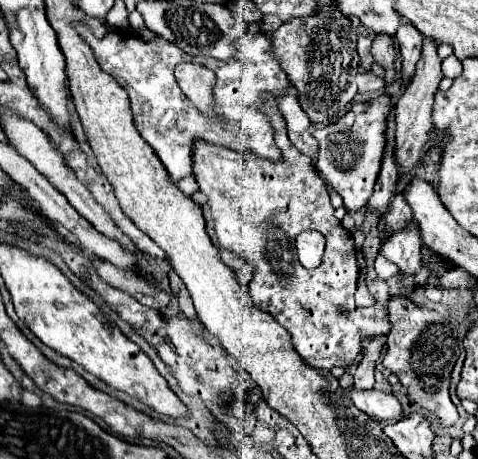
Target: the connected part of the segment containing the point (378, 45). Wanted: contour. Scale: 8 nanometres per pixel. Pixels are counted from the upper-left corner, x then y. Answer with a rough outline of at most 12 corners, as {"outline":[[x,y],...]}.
{"outline":[[375,35],[371,53],[383,67],[395,63],[393,37]]}

